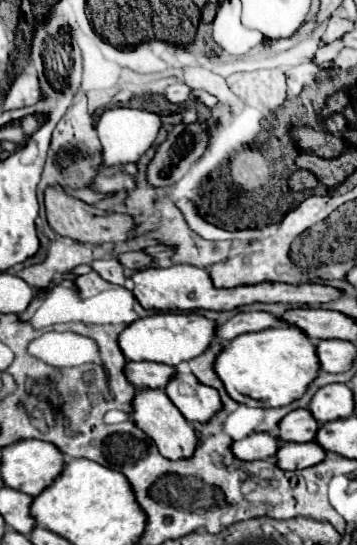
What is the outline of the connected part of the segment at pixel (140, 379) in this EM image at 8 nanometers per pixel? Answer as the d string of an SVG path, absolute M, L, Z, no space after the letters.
M127 361L123 367L123 373L135 389L141 389L141 387L163 389L173 375L173 367L163 363L151 363L151 361L139 361L139 363Z

